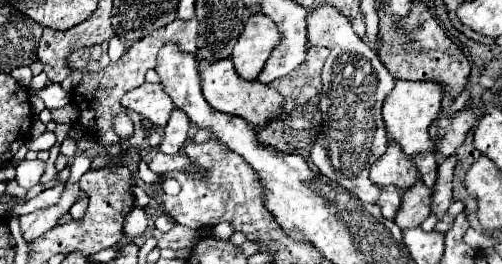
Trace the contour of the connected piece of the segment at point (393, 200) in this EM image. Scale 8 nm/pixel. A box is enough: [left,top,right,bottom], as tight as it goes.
[376,185,402,219]

